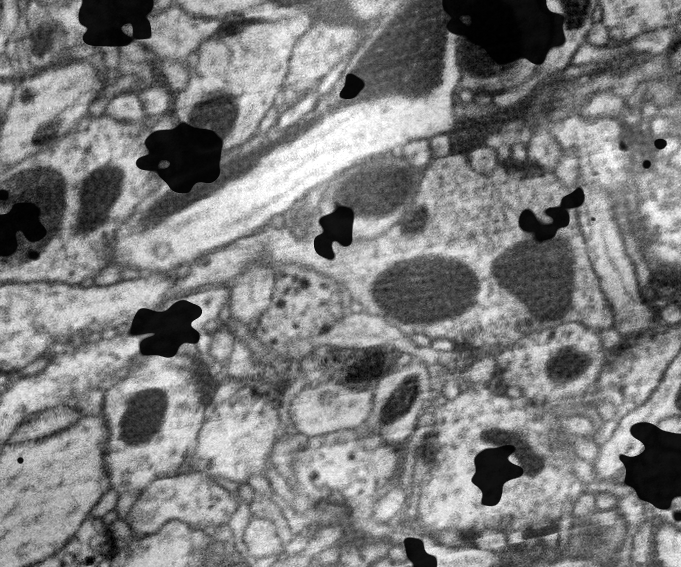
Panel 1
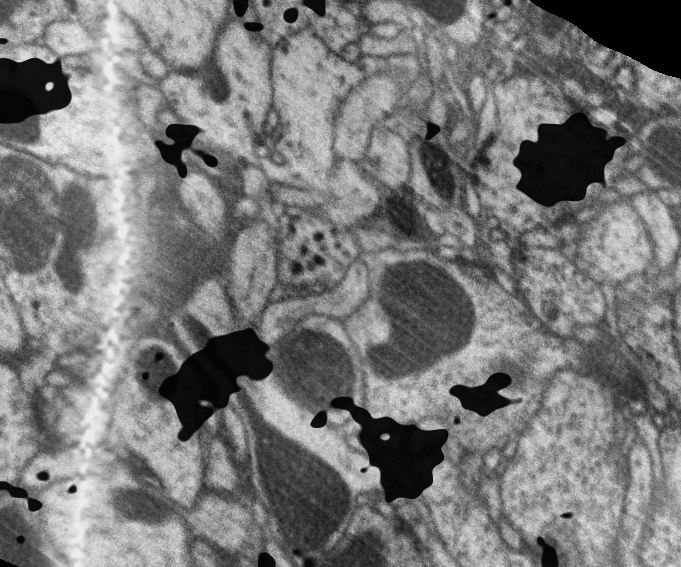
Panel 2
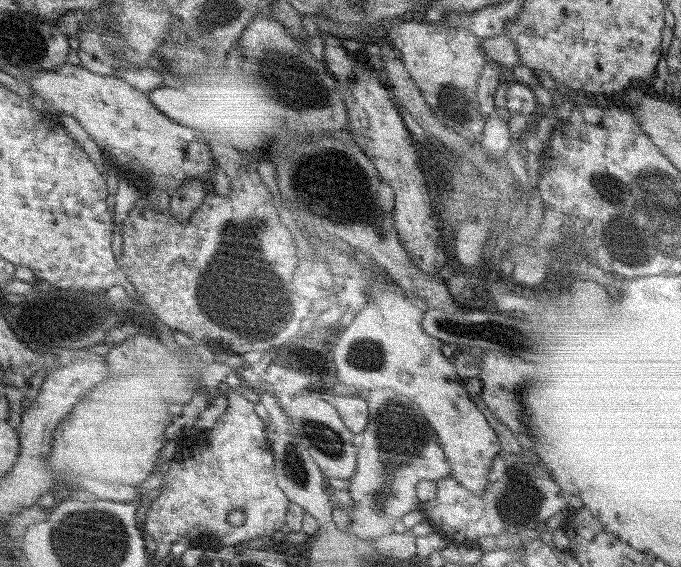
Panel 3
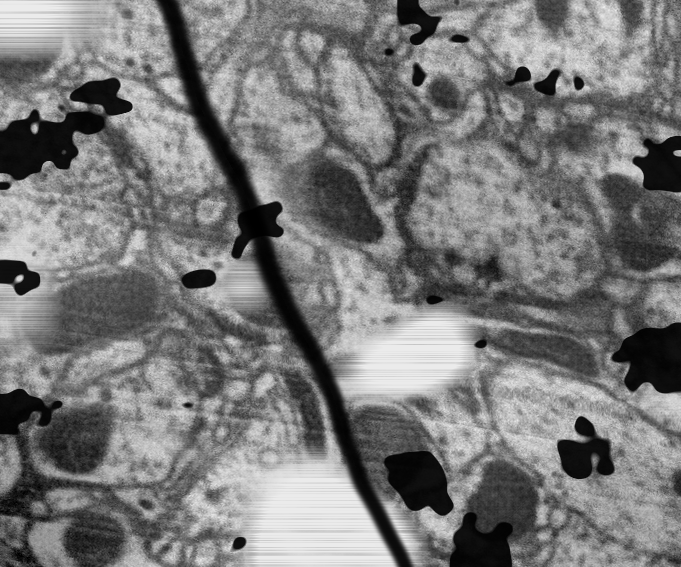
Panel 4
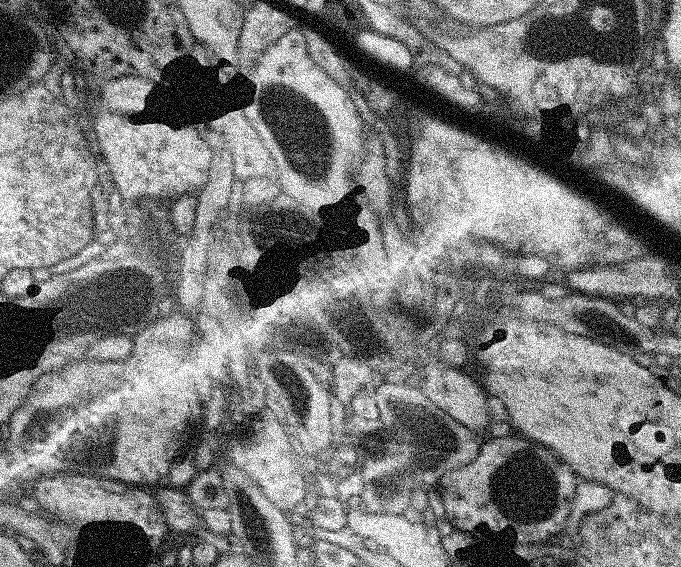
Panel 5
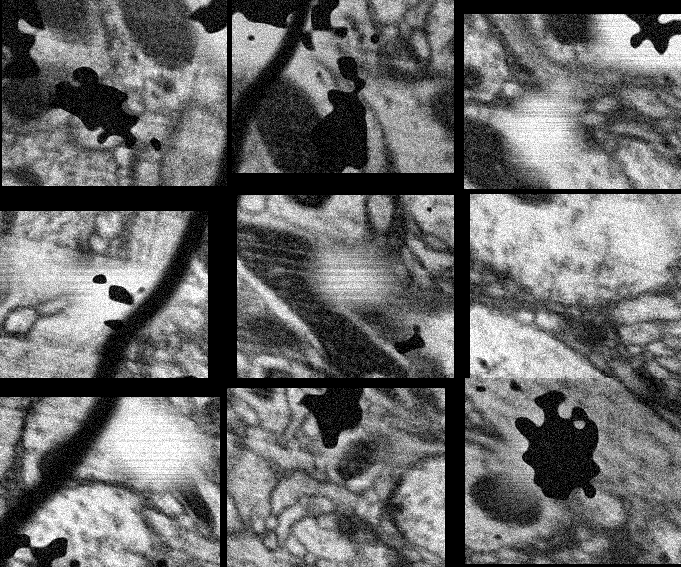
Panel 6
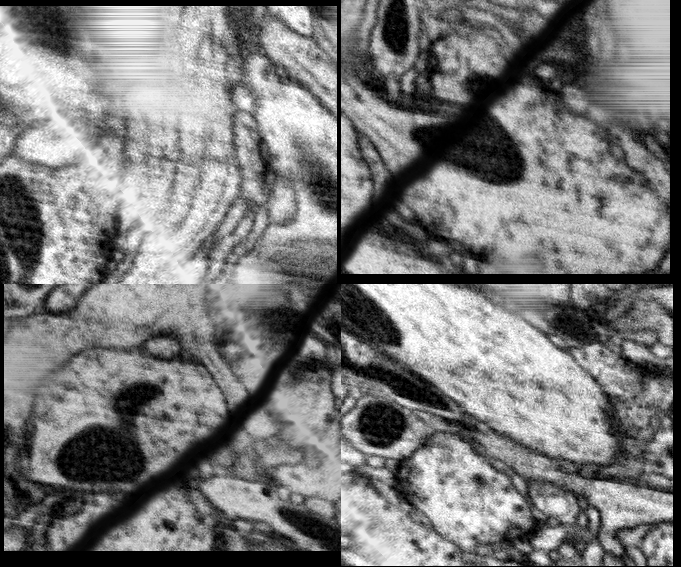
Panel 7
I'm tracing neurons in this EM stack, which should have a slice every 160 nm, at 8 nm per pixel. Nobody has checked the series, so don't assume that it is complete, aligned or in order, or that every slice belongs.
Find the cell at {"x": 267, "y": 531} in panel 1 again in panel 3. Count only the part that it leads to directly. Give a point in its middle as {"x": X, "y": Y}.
{"x": 404, "y": 546}

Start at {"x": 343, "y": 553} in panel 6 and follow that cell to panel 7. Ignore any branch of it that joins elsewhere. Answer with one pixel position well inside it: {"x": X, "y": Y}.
{"x": 322, "y": 481}

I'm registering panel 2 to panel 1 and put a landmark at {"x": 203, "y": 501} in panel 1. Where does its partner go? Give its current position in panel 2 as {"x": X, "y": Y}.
{"x": 309, "y": 19}

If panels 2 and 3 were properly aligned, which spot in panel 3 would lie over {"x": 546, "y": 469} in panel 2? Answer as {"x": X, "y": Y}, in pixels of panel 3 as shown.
{"x": 70, "y": 200}

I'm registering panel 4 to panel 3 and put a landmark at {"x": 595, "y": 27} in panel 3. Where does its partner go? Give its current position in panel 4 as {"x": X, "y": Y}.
{"x": 588, "y": 30}

